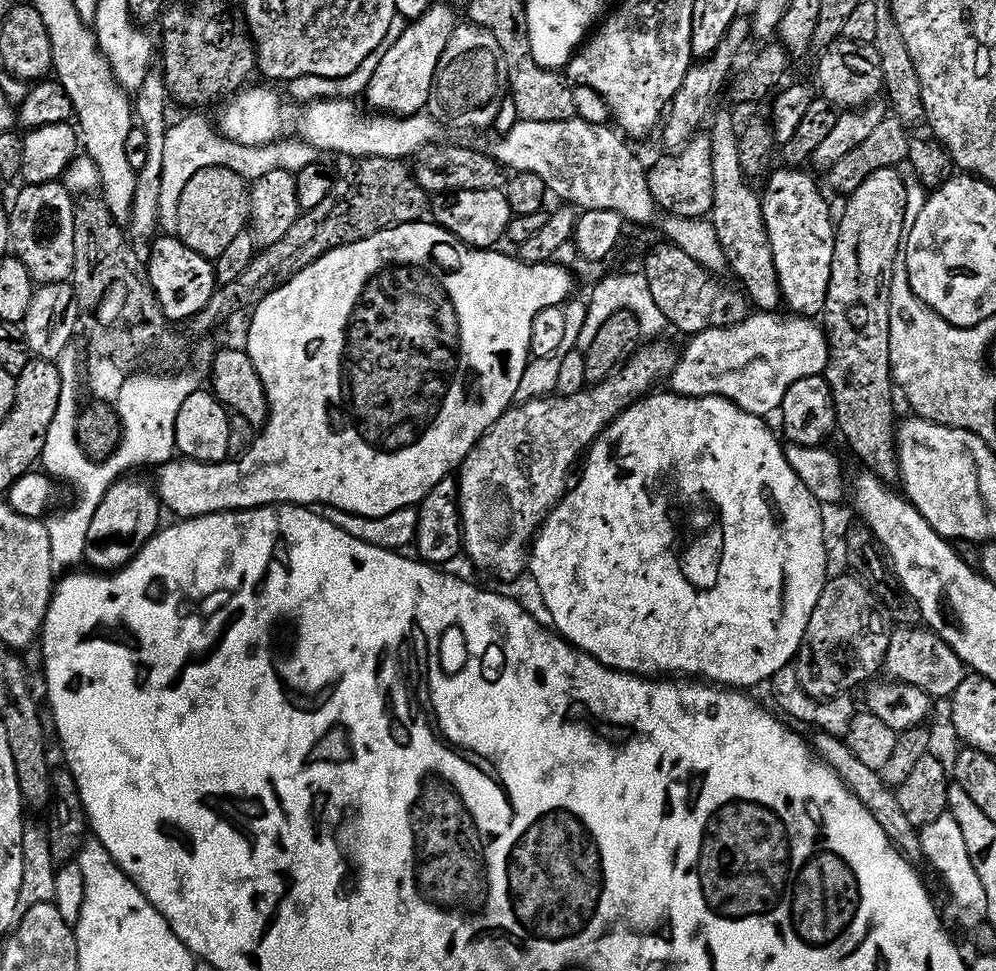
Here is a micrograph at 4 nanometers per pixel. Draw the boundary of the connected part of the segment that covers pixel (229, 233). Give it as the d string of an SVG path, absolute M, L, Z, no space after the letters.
M207 168L190 182L186 182L186 190L182 190L182 198L178 202L178 214L174 221L174 235L186 247L194 250L194 254L202 254L213 262L240 236L244 223L250 220L250 184L243 176L239 176L229 168Z

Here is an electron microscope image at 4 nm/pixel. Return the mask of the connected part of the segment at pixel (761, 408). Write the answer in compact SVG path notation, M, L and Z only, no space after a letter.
M760 312L749 315L733 328L706 330L691 337L688 349L679 355L670 373L671 391L694 398L721 396L761 418L768 418L771 412L779 413L786 390L794 382L824 376L828 370L825 329L812 318L780 315Z

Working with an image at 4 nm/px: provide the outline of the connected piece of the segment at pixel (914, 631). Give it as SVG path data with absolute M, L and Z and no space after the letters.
M904 626L896 631L888 641L883 671L889 672L893 681L918 686L918 690L933 698L951 698L966 675L966 665L954 654L952 647L937 632L924 626Z

